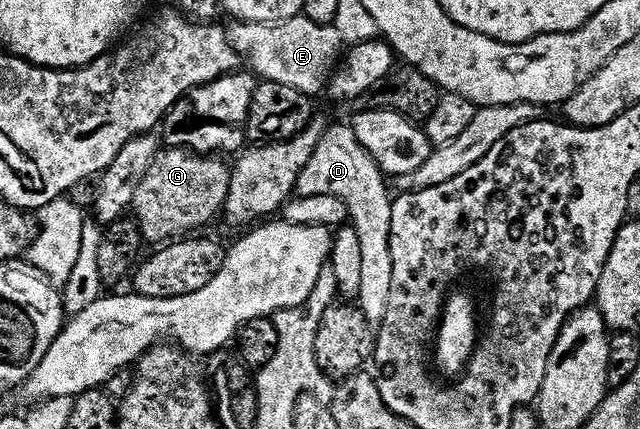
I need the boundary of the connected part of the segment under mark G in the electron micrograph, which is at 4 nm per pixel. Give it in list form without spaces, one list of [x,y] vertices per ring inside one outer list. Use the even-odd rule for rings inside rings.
[[[166,147],[157,153],[135,190],[131,207],[146,241],[169,242],[196,233],[196,228],[222,215],[232,174],[230,165],[221,160],[224,159],[220,155],[191,152],[187,148]]]

